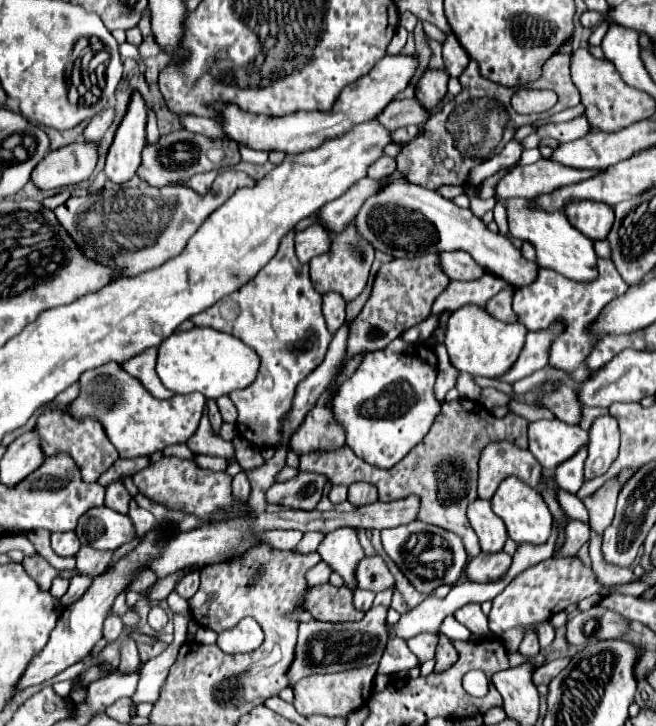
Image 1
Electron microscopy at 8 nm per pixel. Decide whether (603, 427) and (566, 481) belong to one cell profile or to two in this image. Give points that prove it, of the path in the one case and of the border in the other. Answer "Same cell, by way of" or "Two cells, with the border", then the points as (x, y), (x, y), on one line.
Two cells, with the border (585, 482), (584, 467), (587, 459), (587, 448)

